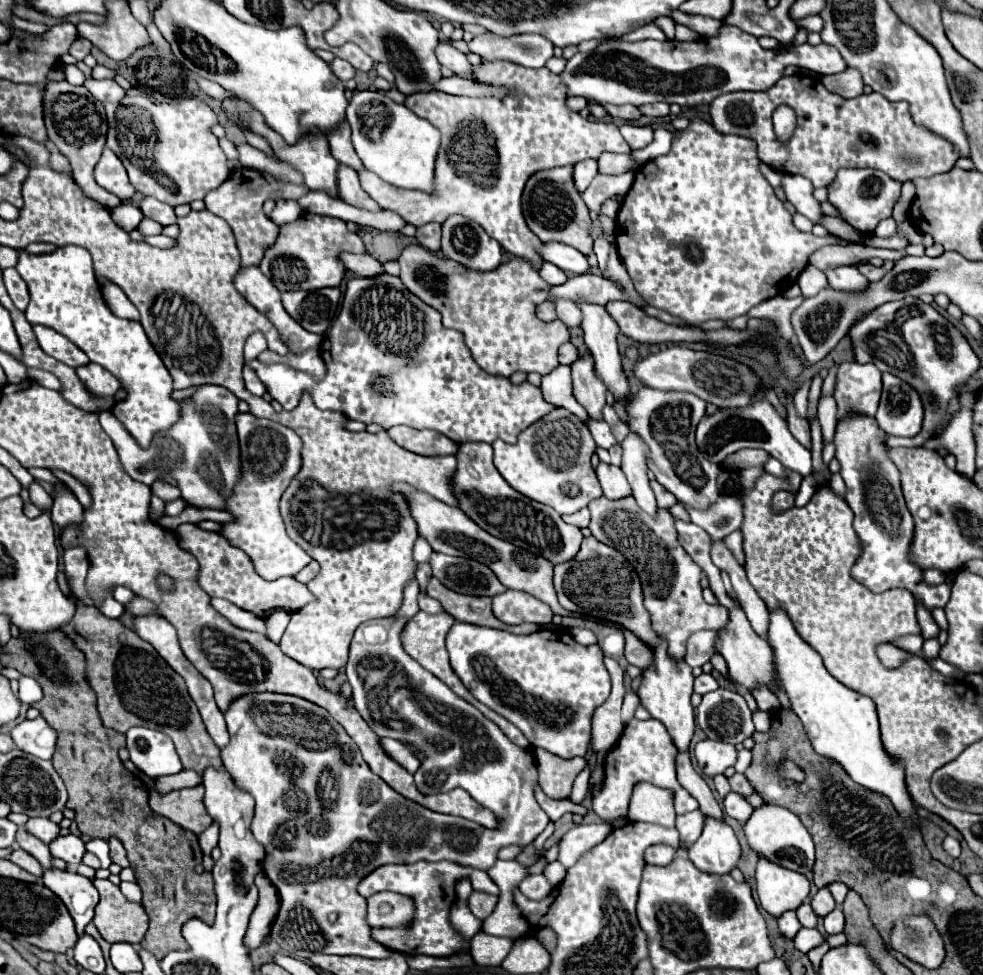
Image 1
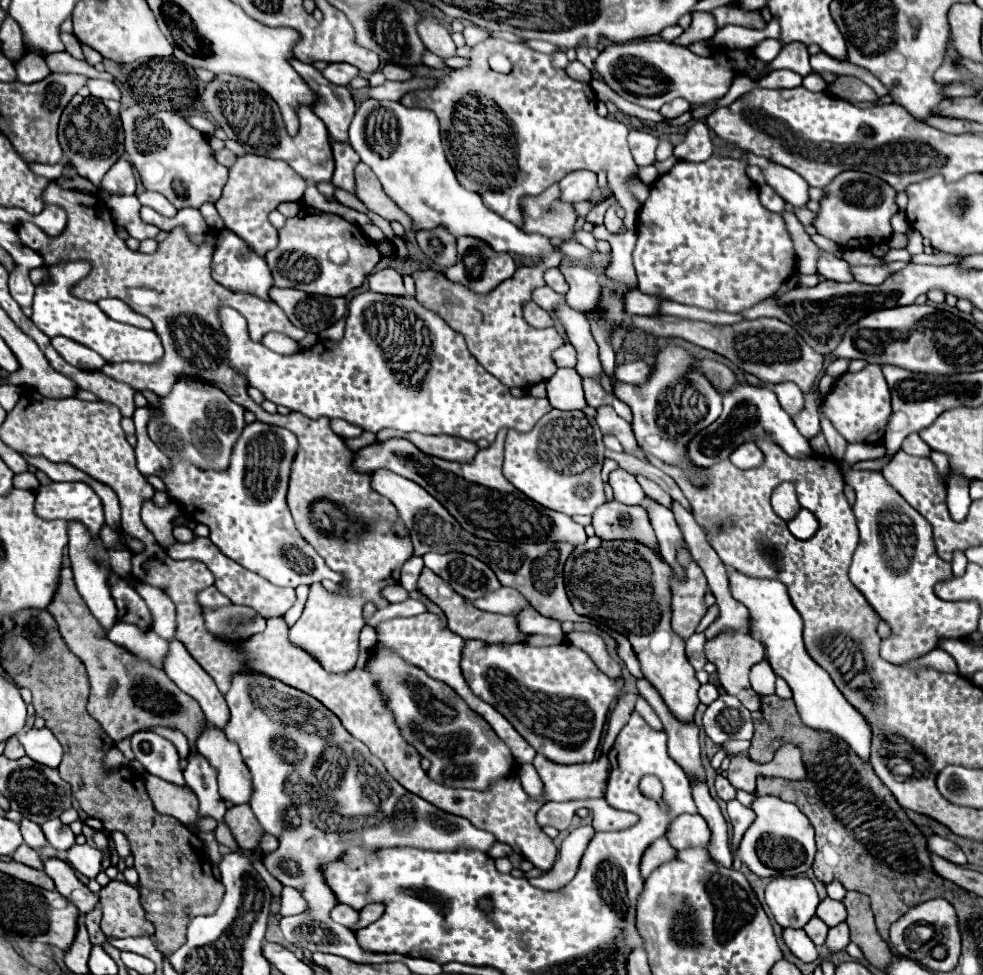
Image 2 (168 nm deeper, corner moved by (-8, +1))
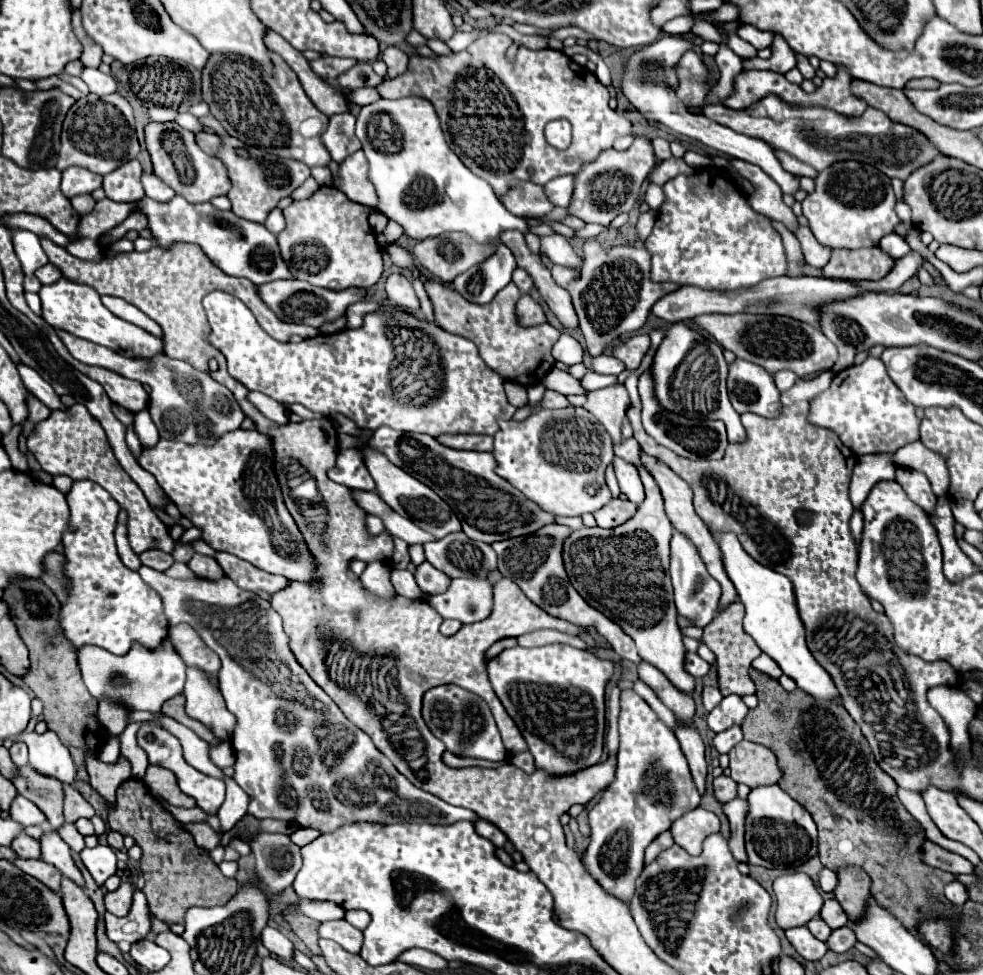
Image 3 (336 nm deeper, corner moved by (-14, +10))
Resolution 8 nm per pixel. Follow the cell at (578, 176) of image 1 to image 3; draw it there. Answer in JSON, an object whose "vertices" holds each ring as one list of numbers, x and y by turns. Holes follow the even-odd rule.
{"vertices":[[558,176,554,180,550,180,546,186,546,198,550,198,550,202,554,202,554,206,566,208,570,204,570,196,574,192,574,176]]}

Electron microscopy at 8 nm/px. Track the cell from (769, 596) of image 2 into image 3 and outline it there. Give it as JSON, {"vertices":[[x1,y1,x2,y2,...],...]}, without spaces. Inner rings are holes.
{"vertices":[[710,530,710,534,714,536,714,540,720,546,724,572,732,580,732,584,738,592,738,600,746,608,744,630,754,638,754,642,760,646,762,652,766,652,772,660,778,662,782,672,786,676,790,676,798,684,800,690,812,694,814,698,826,698,826,700,840,698,838,690,834,688,830,674,814,660,814,656,810,654,810,650,806,646,804,624,798,616,796,598,794,598,794,592,792,592,792,582,786,576,758,564,740,546,738,536,734,532,714,532,714,530]]}

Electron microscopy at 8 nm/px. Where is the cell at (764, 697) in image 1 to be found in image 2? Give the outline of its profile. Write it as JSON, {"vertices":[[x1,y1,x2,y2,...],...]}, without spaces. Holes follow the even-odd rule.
{"vertices":[[766,661,756,663,750,671,750,683,758,695,762,695,762,697,774,695,774,671,772,671,772,667]]}

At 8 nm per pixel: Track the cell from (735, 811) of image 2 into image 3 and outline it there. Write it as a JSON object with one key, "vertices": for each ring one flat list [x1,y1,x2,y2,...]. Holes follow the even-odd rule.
{"vertices":[[734,798,732,802,724,804,724,814,730,822,730,852,736,858,736,862,748,862,746,850,744,850,744,818,746,818,748,804,742,798]]}

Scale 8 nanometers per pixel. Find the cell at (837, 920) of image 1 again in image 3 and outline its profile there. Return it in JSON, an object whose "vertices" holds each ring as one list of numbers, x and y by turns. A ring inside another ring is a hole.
{"vertices":[[844,926,844,928,838,928,838,930,832,930,832,934,830,934,830,938,826,940,826,944,828,944,828,948,832,950,832,952,846,952,846,950,850,950,854,944,856,944,856,936,854,936,854,932,848,928,848,926]]}

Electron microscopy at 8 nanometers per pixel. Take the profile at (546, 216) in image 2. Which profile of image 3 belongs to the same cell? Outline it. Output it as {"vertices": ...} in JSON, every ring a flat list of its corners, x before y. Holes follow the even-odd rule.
{"vertices":[[512,182,510,190,498,198,502,198,502,204,506,204,506,210,520,218,544,216,552,210,552,204,548,202,544,188,532,182]]}

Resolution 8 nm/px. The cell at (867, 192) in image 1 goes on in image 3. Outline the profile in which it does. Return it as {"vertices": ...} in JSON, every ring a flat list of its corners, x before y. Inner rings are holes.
{"vertices":[[834,162,826,170,818,172,814,178,816,188,802,200,802,212,808,218,808,226,812,234,818,238,818,242,826,248,872,248,878,246,882,236,894,232,894,226,900,222,900,218,894,212,896,196,890,184,890,178,874,172,872,166,866,166,862,162]]}

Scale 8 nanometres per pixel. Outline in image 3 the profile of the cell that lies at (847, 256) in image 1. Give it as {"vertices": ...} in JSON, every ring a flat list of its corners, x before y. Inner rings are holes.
{"vertices":[[730,160,730,162,738,170,738,174,754,186,754,194,746,194,746,202,752,206,752,210,782,222,786,228,798,226,794,212,782,202,782,190,768,174,762,172,762,168,744,160]]}

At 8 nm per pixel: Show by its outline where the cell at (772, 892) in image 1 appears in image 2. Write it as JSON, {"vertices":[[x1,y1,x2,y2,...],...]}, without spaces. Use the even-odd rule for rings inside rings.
{"vertices":[[774,877,766,887,766,903,780,927,804,927,820,899,808,877]]}

